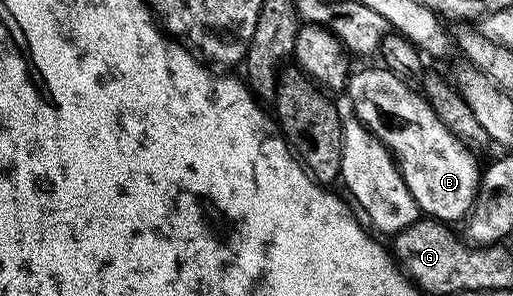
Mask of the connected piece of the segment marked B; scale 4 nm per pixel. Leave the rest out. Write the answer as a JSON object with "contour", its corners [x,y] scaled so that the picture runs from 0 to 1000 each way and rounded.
{"contour":[[[743,216],[719,223],[713,236],[694,236],[682,247],[676,280],[676,321],[688,341],[686,382],[758,503],[819,720],[869,757],[887,757],[887,747],[904,740],[922,699],[930,632],[938,622],[942,561],[930,551],[930,520],[873,439],[821,304],[803,304],[780,264],[776,240],[758,240]]]}

